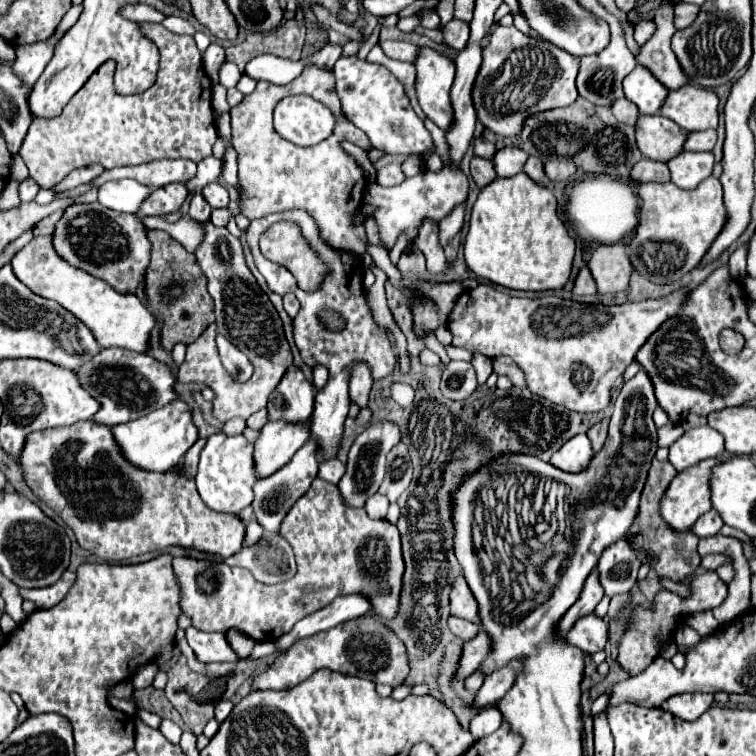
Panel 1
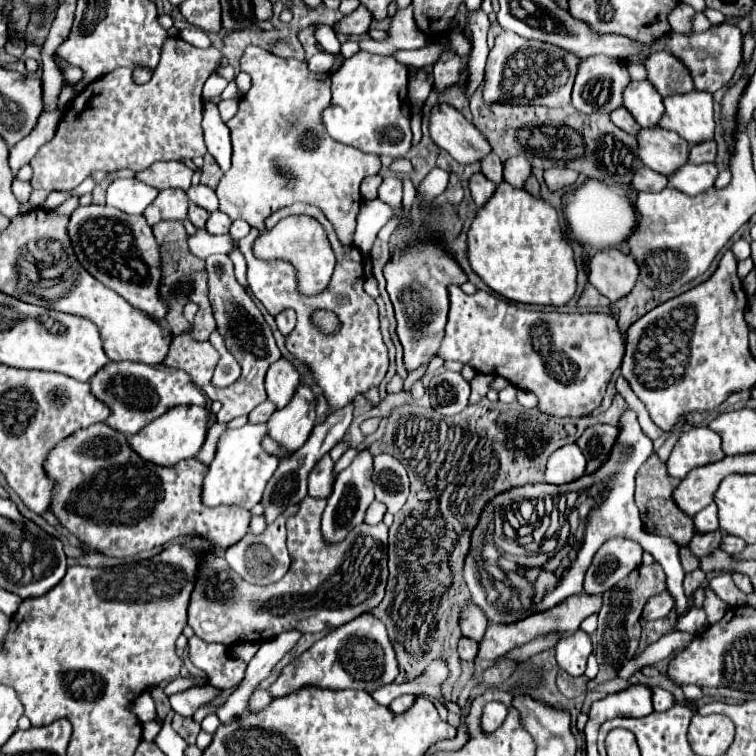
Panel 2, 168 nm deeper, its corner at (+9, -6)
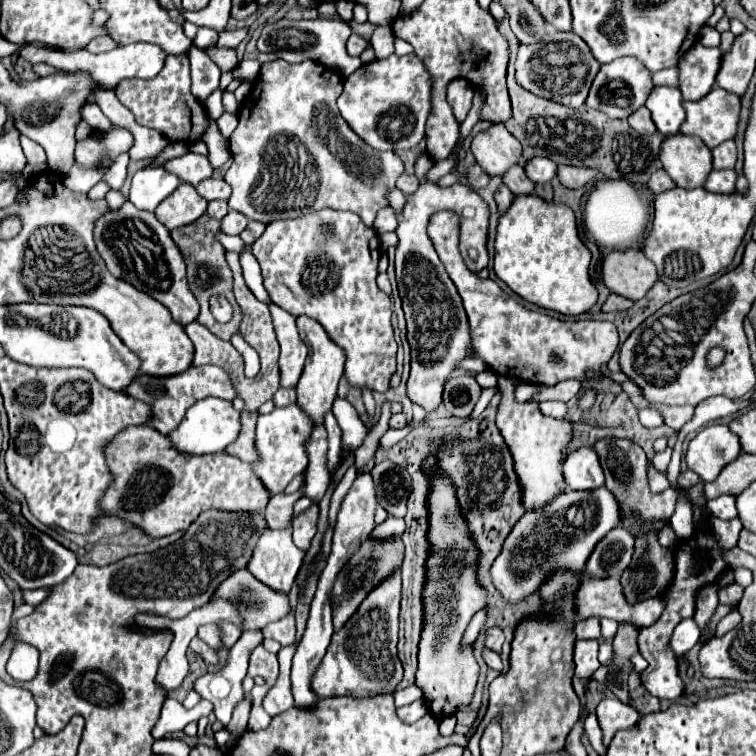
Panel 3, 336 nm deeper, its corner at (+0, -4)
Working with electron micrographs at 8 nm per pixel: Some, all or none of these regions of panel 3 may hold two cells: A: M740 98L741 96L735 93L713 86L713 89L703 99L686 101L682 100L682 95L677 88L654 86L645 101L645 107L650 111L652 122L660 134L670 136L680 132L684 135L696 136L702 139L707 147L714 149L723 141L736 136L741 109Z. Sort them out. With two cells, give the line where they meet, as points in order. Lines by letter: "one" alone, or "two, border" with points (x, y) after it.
A: two, border (683, 100), (682, 106), (685, 116), (678, 128), (679, 131)

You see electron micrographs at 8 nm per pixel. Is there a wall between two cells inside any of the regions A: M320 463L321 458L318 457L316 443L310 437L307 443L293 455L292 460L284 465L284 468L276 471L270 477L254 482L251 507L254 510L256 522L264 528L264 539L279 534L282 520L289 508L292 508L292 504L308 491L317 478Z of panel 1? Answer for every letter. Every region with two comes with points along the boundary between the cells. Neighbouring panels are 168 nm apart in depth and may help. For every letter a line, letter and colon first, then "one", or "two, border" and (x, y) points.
A: one

